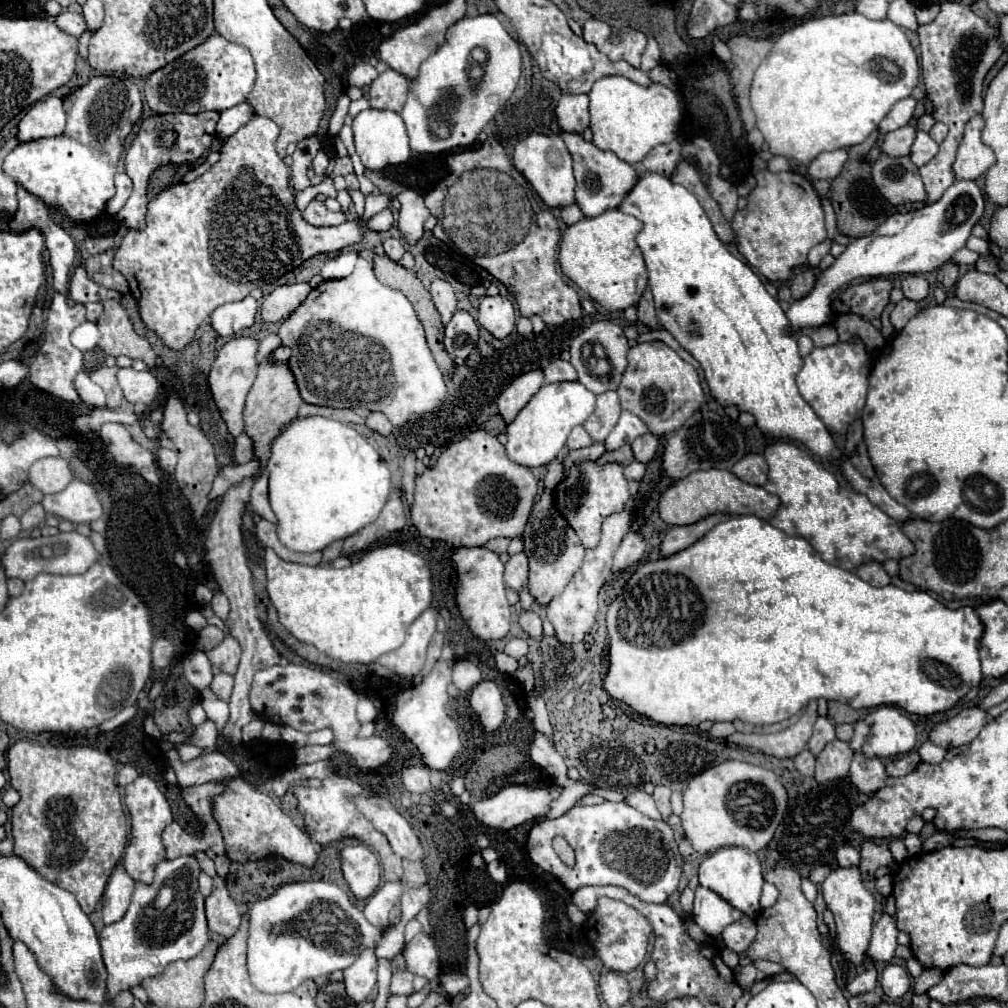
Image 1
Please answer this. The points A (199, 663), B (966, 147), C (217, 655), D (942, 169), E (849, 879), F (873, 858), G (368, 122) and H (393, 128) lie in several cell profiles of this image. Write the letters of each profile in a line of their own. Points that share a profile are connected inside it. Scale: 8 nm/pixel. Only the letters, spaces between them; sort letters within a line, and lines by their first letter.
A
B
C
D
E
F
G H

